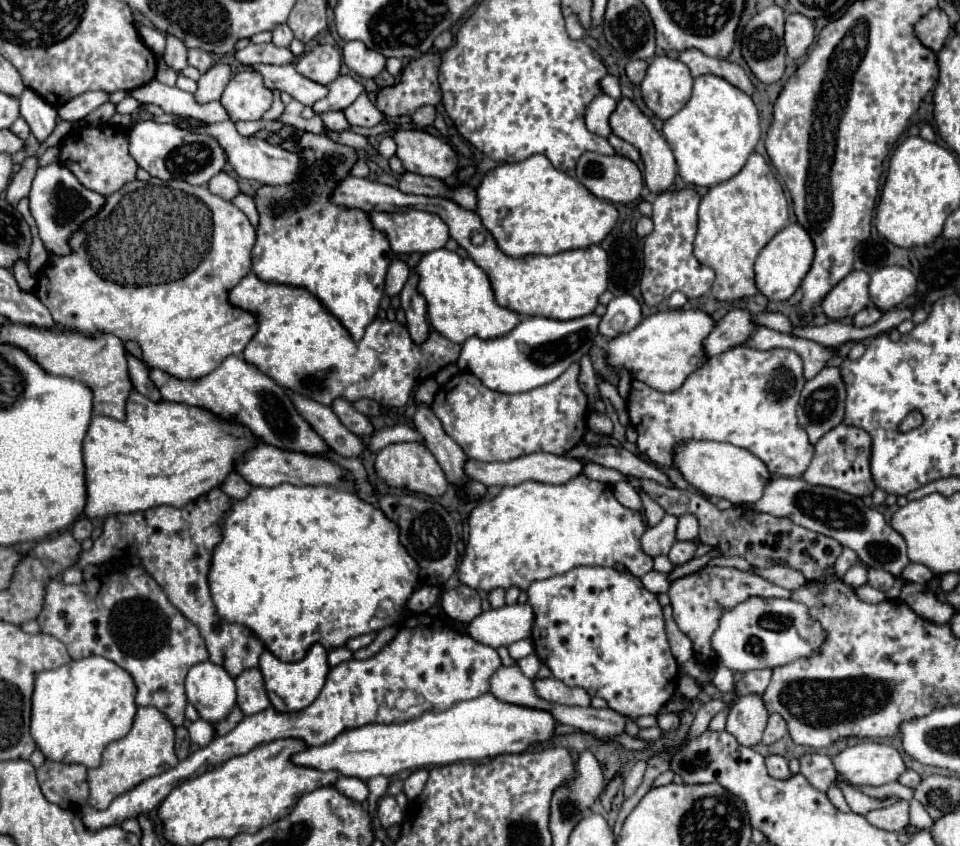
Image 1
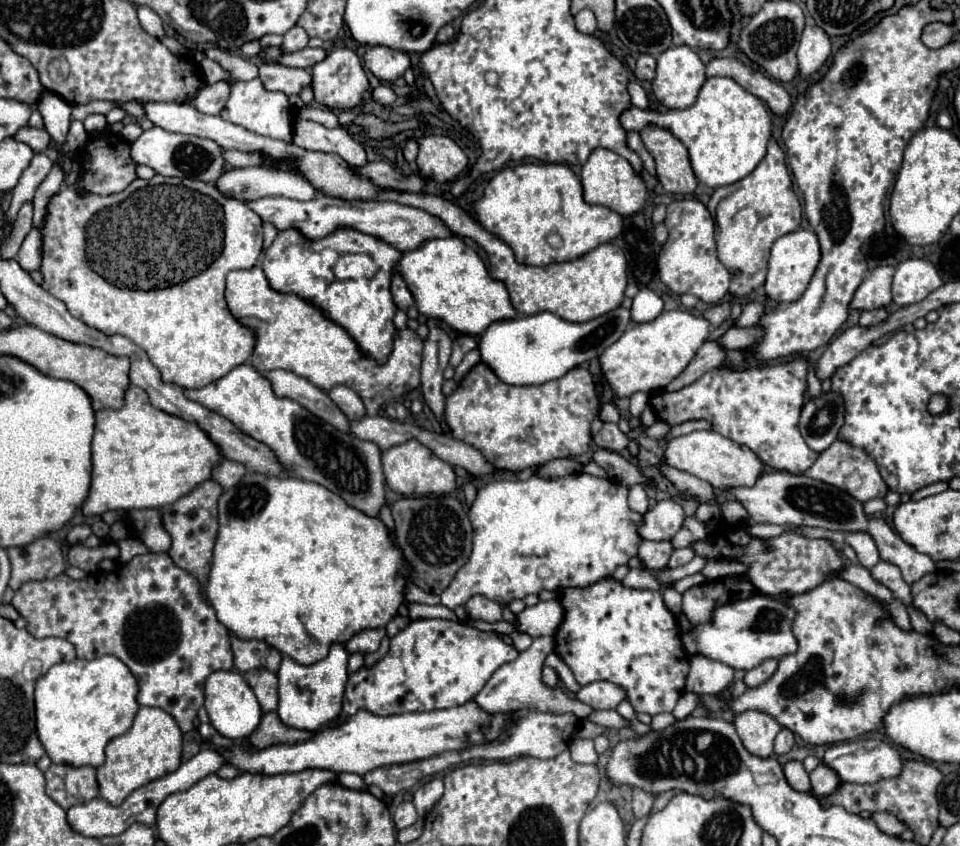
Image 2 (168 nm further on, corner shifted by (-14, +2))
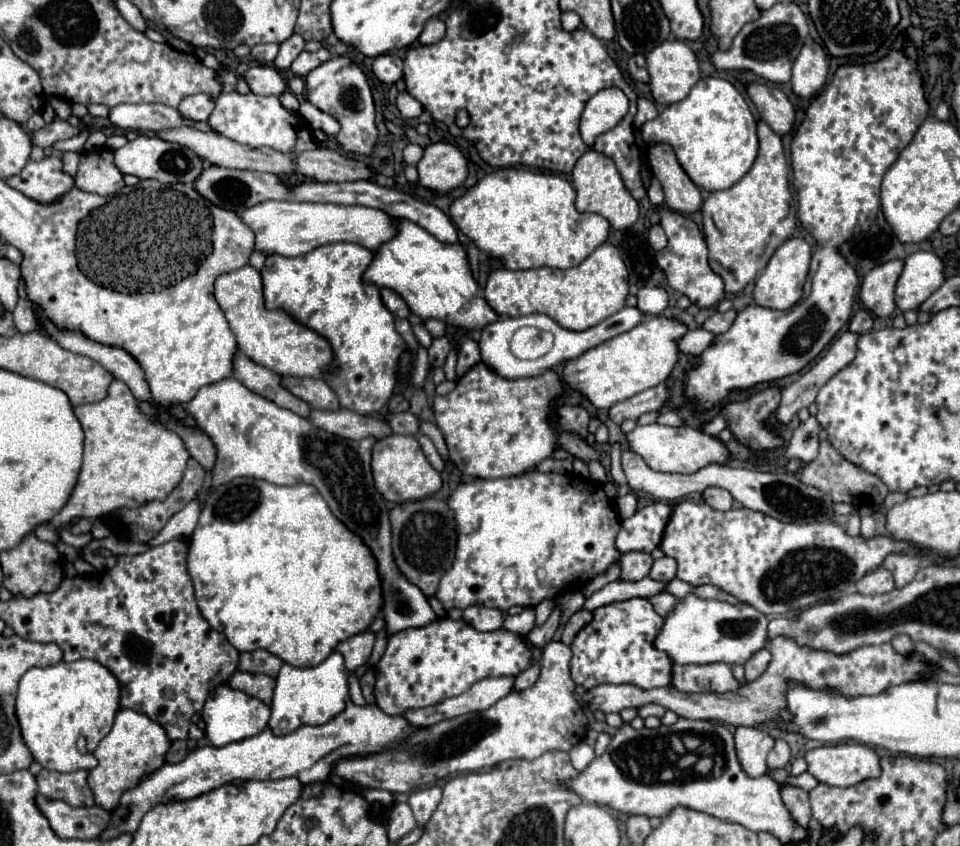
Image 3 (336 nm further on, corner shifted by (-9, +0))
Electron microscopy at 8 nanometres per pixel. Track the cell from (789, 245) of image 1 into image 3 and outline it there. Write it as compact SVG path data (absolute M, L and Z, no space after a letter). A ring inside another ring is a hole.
M791 237L783 245L779 245L755 283L753 291L755 303L769 309L791 309L803 295L803 283L807 279L809 261L811 261L811 247L803 237Z

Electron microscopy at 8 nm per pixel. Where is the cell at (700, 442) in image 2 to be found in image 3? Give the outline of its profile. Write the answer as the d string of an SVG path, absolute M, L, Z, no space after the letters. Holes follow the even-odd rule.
M637 425L631 433L627 433L631 451L641 455L645 463L655 471L669 471L669 473L693 473L701 467L707 467L709 463L725 465L731 459L731 451L725 447L725 443L717 441L715 437L693 429L693 427L665 427L665 425Z

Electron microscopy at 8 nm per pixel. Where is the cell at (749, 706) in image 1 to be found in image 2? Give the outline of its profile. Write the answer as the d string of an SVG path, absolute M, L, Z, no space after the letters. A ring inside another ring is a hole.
M750 711L740 713L734 721L734 727L744 743L744 747L756 757L772 757L774 737L780 733L780 725L766 713Z

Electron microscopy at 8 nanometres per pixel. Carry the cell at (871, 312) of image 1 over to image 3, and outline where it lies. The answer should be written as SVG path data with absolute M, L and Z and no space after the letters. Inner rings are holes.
M859 309L859 311L853 315L851 323L849 323L849 331L863 335L863 333L869 333L871 329L873 329L873 317L871 317L871 313L865 311L865 309Z

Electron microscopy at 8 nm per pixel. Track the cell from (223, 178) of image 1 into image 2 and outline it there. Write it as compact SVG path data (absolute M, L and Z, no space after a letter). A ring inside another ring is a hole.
M264 197L258 201L250 201L248 207L260 215L262 221L272 223L278 231L296 229L302 237L318 241L330 233L334 233L338 227L350 227L360 233L372 235L388 245L392 245L398 251L414 249L422 237L450 237L450 229L434 215L428 215L422 209L400 205L394 201L346 201L340 197L316 197L314 201L296 201L288 197Z

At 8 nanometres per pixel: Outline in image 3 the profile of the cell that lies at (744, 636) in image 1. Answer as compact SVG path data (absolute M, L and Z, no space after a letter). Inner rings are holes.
M689 593L665 617L665 625L655 639L655 647L665 651L673 663L745 665L749 657L769 643L765 627L769 627L769 617L761 615L755 607L749 607L749 603L729 605L721 601L699 599L695 593Z

